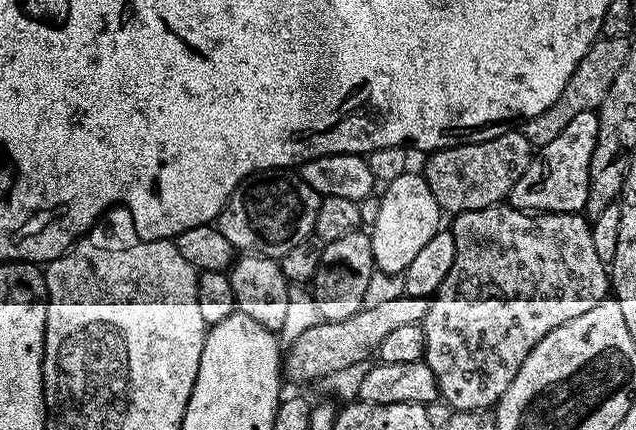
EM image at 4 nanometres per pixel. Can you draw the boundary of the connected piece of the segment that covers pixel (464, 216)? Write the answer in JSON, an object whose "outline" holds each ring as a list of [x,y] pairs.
{"outline":[[[497,205],[462,211],[453,219],[454,265],[428,304],[422,324],[426,333],[423,362],[438,381],[440,399],[453,411],[488,411],[510,389],[522,361],[546,333],[609,298],[610,271],[594,249],[589,220],[580,213],[529,213]]]}

